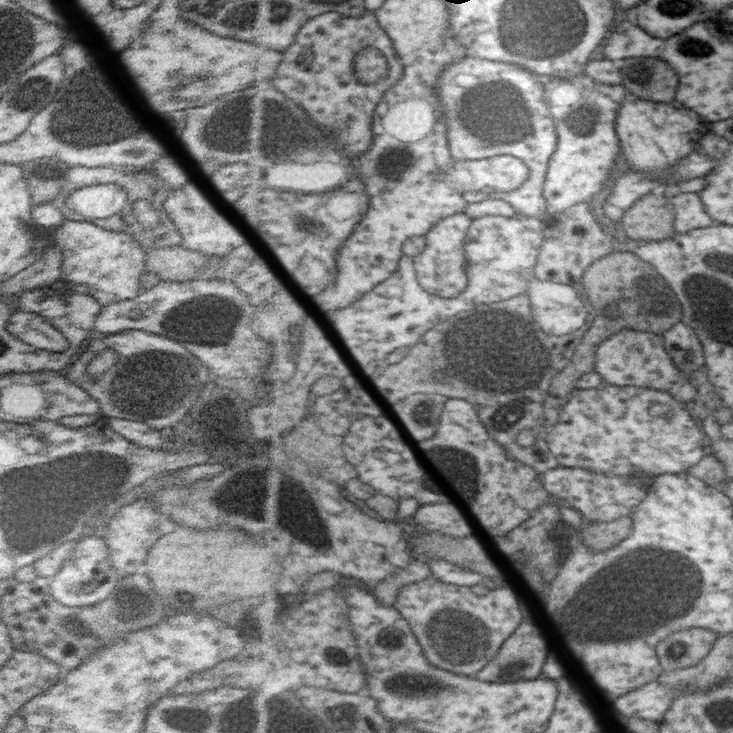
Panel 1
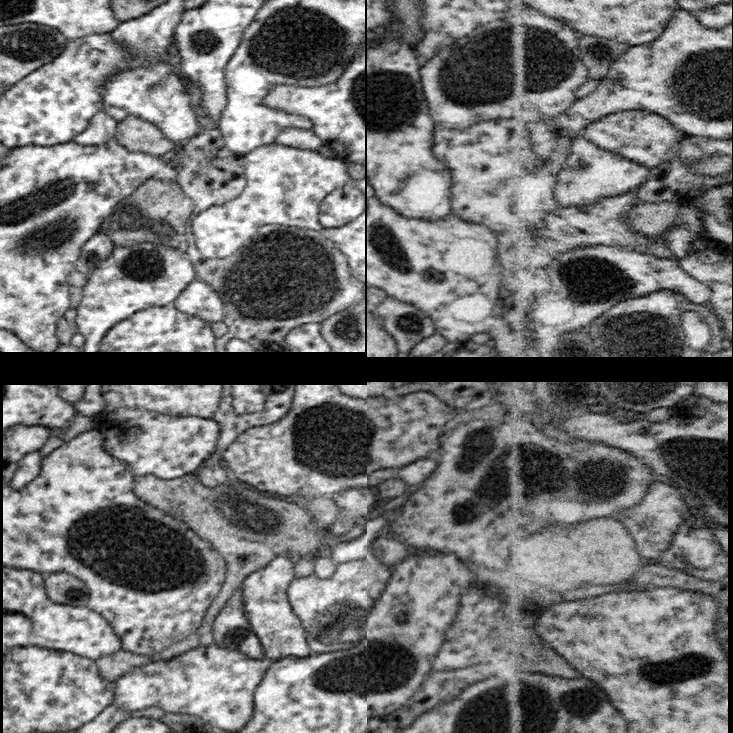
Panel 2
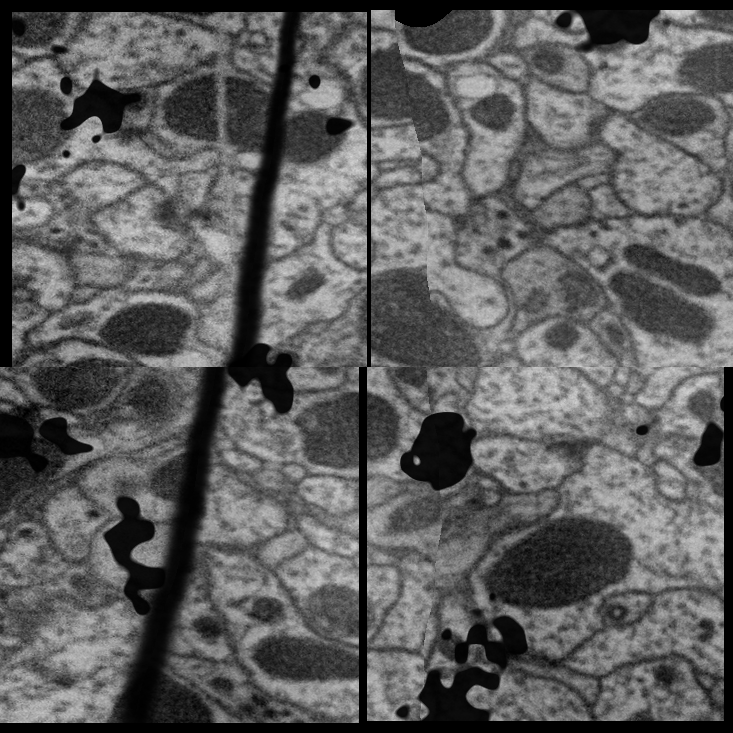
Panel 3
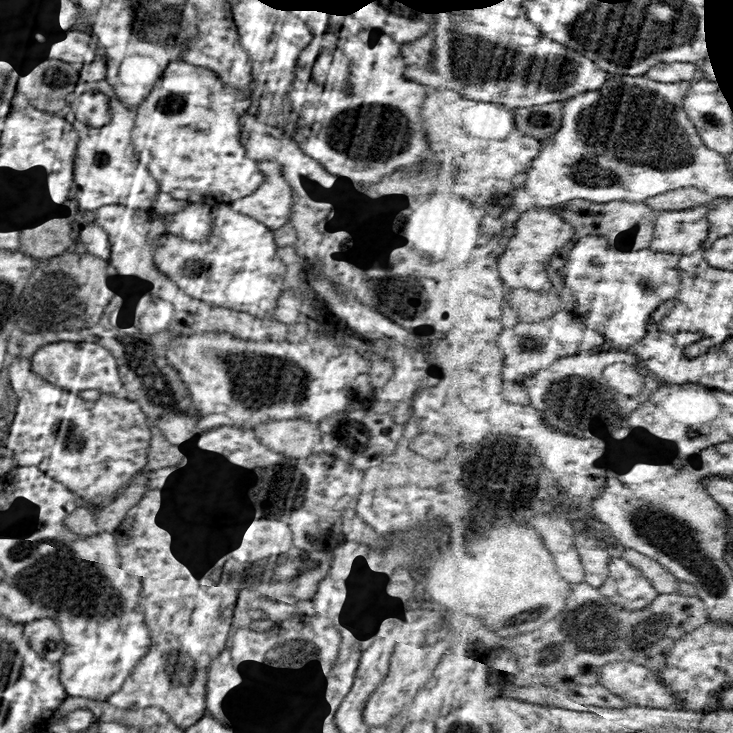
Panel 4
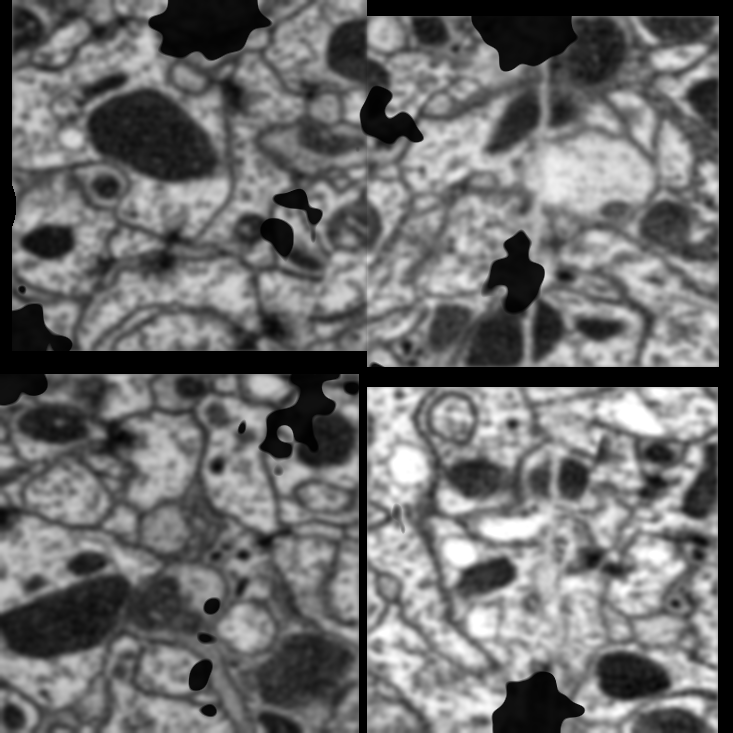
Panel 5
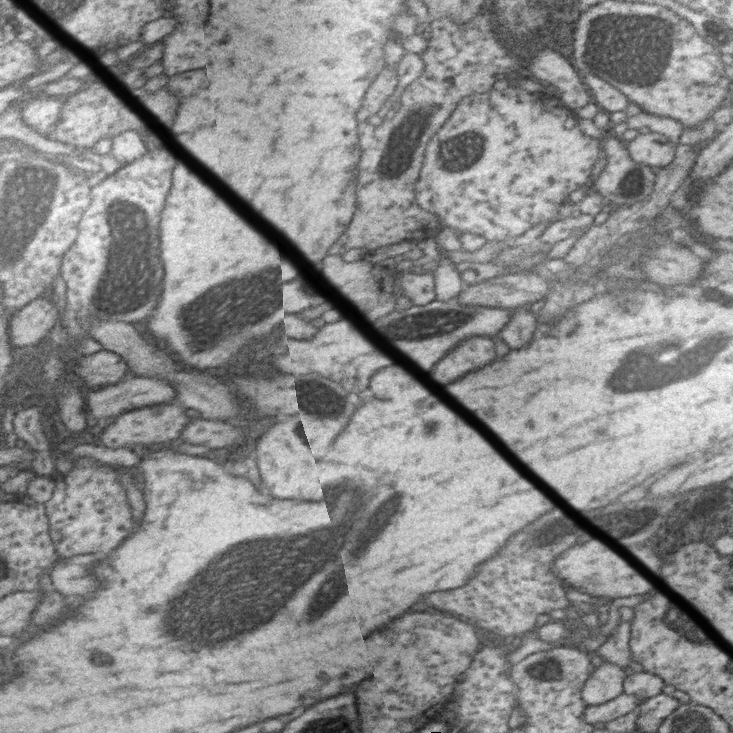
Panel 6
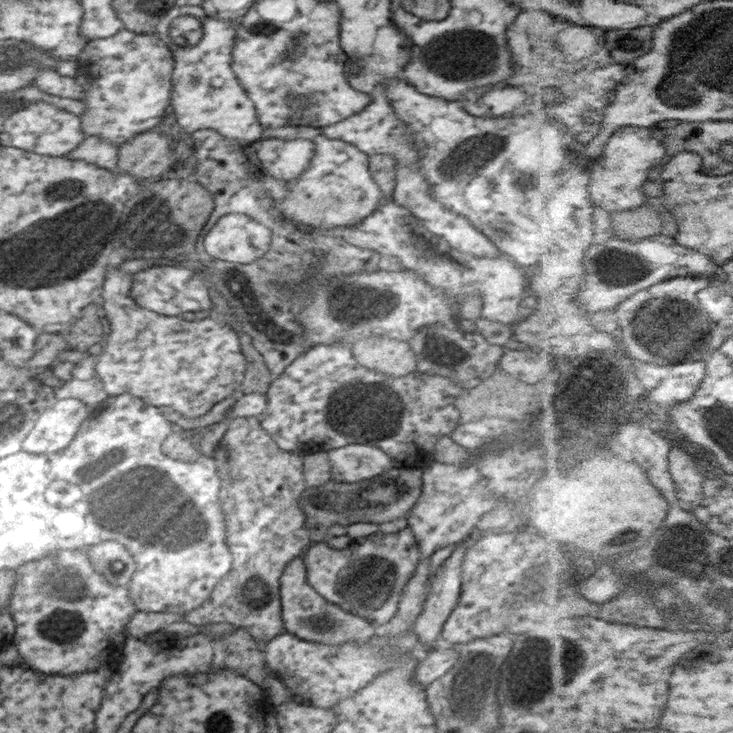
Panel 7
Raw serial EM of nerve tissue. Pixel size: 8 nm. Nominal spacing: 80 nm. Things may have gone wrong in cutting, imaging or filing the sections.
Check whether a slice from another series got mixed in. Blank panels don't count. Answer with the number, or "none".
6

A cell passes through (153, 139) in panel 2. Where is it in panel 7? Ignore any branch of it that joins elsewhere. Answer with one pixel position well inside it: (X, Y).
(147, 155)

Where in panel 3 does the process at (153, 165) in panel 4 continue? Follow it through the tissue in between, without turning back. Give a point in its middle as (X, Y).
(395, 80)

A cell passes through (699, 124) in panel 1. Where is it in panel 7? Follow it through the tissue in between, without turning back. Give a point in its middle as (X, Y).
(126, 79)

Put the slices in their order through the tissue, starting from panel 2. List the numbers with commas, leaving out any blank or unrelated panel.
2, 3, 1, 5, 7, 4

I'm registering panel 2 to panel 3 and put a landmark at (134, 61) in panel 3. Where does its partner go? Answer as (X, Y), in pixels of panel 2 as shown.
(601, 14)

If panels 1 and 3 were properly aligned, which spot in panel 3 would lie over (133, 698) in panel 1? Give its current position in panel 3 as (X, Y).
(95, 683)

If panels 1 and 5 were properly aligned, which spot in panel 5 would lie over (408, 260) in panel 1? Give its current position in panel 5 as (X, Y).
(391, 601)

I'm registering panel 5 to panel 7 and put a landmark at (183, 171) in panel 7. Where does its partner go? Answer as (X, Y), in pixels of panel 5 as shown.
(198, 556)

